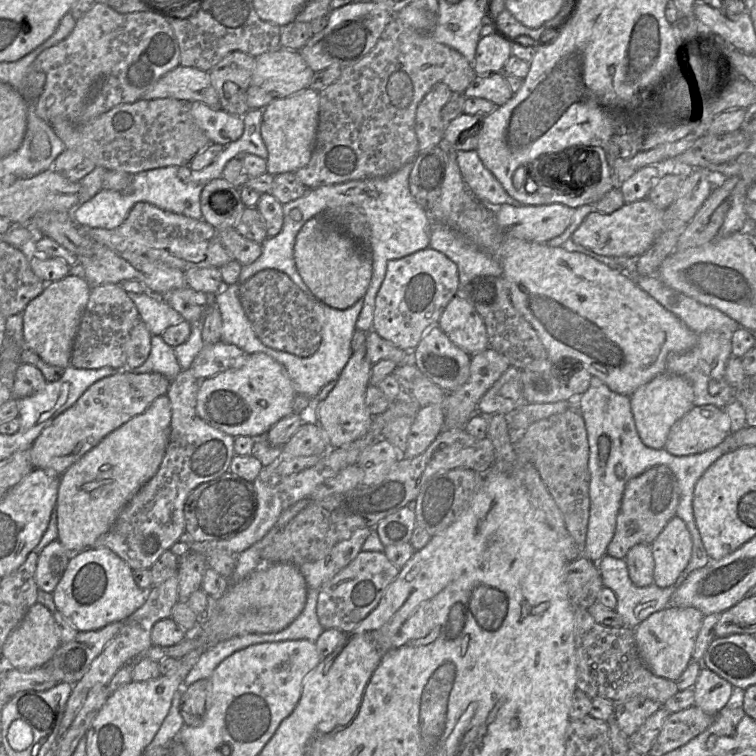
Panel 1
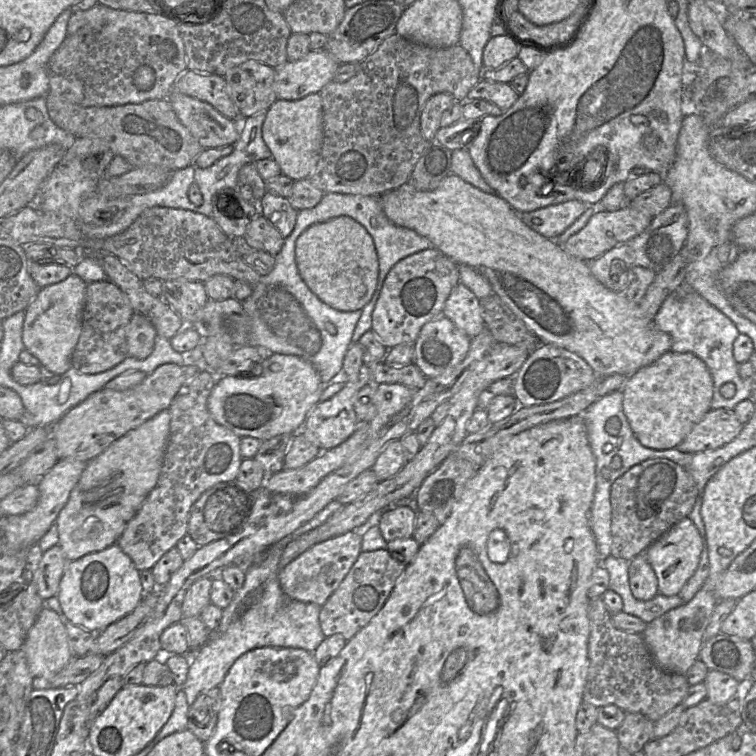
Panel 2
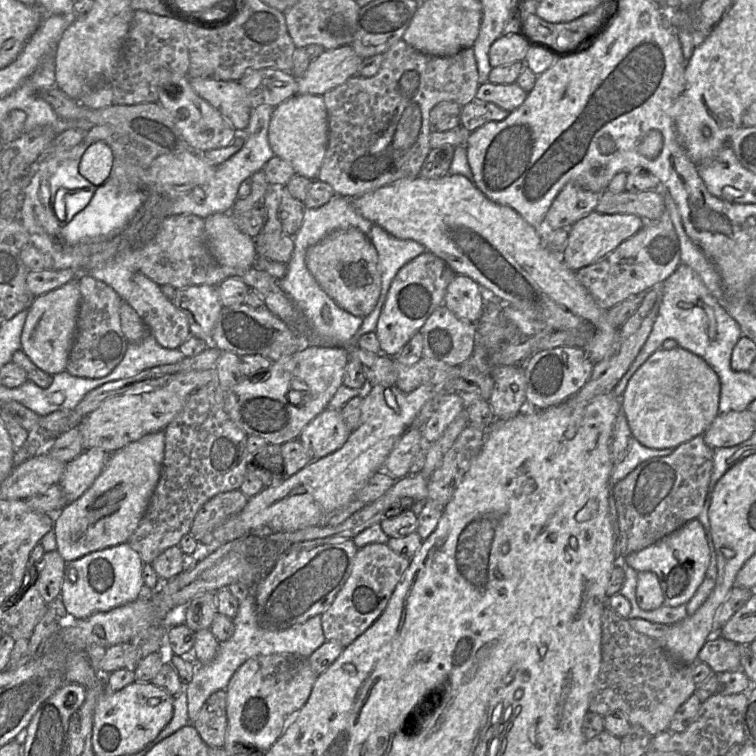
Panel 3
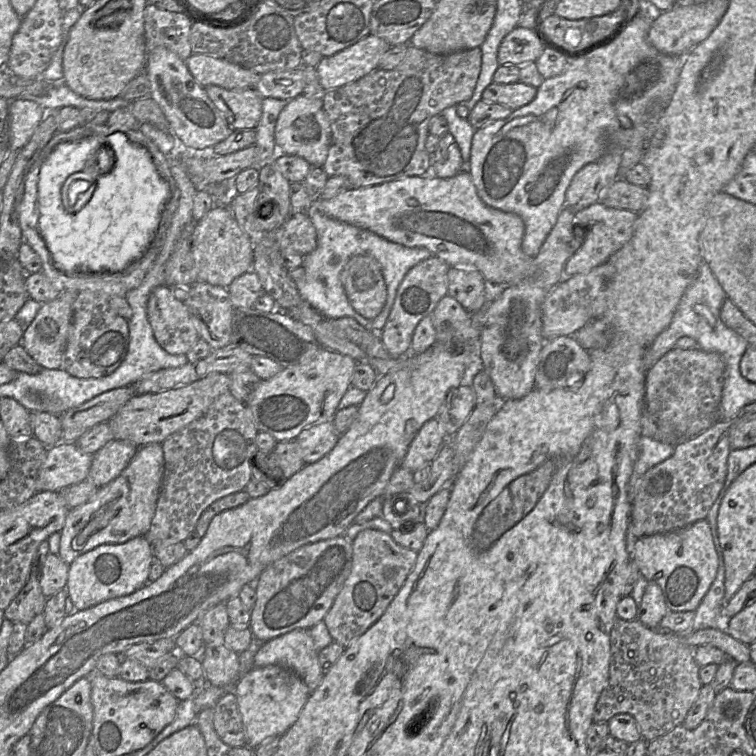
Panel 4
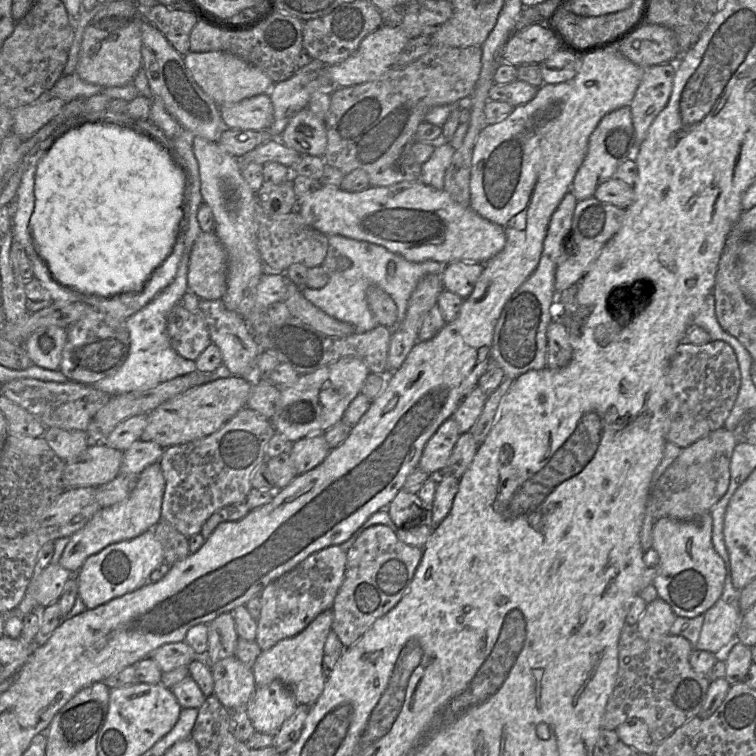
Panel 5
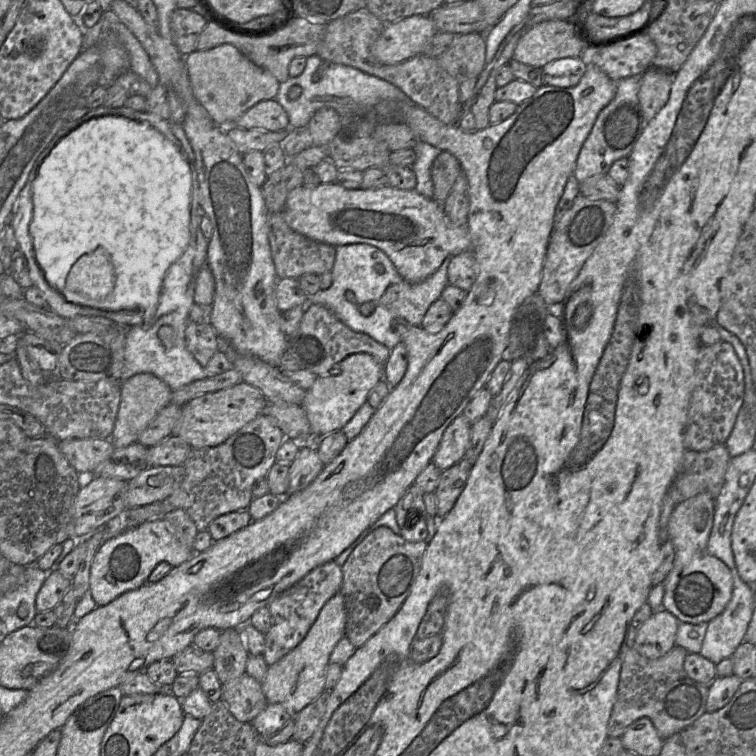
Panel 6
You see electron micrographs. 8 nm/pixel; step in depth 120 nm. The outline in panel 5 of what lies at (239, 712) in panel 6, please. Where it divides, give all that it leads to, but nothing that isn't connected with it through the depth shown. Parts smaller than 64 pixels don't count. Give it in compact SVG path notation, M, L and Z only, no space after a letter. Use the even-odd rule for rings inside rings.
M236 656L213 663L213 694L226 709L246 707L255 693L257 684L250 667Z

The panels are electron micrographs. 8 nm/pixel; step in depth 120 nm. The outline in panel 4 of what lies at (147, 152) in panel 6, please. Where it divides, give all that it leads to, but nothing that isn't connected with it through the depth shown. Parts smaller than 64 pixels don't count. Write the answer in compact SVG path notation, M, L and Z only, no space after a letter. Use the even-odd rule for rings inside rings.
M91 124L80 125L67 132L56 133L48 141L26 175L19 206L19 225L24 242L37 253L42 263L49 263L51 256L55 265L69 273L119 272L141 258L155 239L162 208L171 193L168 183L159 175L146 148L131 143L127 135L119 131L106 136L88 136L90 128L94 127ZM102 146L112 149L115 163L110 172L100 175L96 154ZM75 180L90 182L94 193L82 210L70 212L65 207L67 191Z

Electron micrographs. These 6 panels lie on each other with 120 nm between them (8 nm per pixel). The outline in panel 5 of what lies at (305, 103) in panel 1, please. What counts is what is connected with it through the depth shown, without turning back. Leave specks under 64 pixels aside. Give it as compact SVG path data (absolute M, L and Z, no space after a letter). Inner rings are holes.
M305 107L290 118L278 139L301 155L323 157L327 147L325 120Z

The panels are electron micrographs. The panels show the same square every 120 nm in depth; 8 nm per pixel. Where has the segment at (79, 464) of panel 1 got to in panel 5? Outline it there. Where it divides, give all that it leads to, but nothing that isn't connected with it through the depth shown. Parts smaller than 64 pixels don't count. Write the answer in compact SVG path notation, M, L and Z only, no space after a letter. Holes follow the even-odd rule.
M156 462L138 475L136 486L125 500L110 507L102 507L83 528L69 537L59 564L72 574L76 573L88 557L108 545L133 539L149 529L154 529L161 520L164 492L164 475L160 462Z

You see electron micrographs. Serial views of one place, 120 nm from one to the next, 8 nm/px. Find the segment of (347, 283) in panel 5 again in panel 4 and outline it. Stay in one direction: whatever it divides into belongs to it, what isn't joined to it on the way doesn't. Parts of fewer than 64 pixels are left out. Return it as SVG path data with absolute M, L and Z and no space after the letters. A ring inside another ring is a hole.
M313 202L310 218L317 232L317 247L311 253L303 256L302 267L305 269L305 275L295 282L301 297L327 319L351 317L369 331L381 331L390 314L397 289L403 278L413 266L430 258L432 254L423 247L406 247L391 242L367 229L331 218L314 209ZM361 254L371 255L379 262L387 288L385 305L380 314L373 320L363 317L354 310L340 279L341 271L347 261L352 256Z

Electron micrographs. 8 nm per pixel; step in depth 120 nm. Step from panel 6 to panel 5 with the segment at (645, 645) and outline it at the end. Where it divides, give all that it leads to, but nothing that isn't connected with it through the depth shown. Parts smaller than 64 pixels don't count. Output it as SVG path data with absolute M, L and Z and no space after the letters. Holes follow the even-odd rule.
M660 597L648 603L644 613L635 625L644 640L654 640L670 633L677 615Z

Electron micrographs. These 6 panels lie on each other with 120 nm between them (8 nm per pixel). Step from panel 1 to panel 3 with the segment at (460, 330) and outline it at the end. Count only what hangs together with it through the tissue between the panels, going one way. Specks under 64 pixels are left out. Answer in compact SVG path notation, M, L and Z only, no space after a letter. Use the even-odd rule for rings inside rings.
M456 274L447 287L444 305L457 317L476 325L485 301L485 291L468 276Z

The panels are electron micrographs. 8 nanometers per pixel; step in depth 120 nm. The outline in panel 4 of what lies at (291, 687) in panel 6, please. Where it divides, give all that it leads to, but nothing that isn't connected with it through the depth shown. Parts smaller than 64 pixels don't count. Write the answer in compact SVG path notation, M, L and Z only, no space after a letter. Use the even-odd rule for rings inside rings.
M296 629L261 645L254 657L254 667L281 665L295 672L314 691L323 674L318 651L308 629Z

